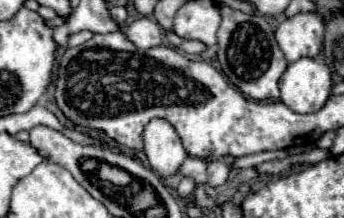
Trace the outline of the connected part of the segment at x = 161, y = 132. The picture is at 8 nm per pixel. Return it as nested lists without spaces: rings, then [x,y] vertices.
[[[151,119],[143,129],[143,151],[149,165],[159,175],[171,175],[187,157],[187,151],[181,145],[175,127],[165,119]]]

